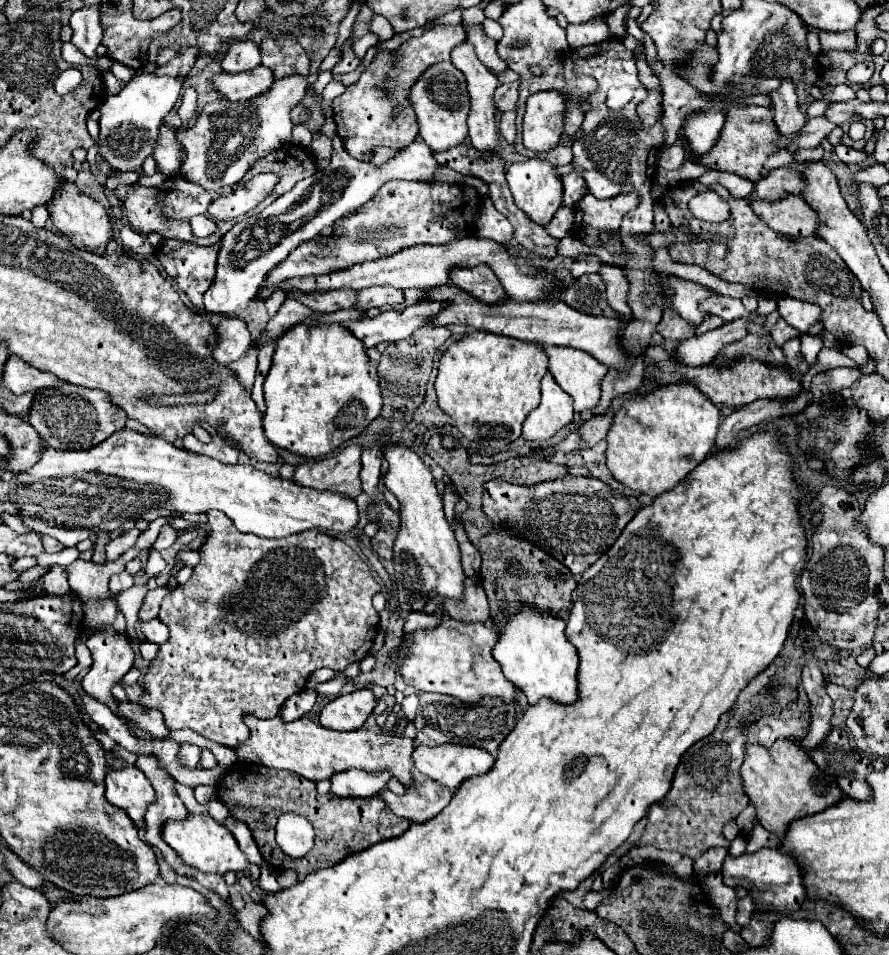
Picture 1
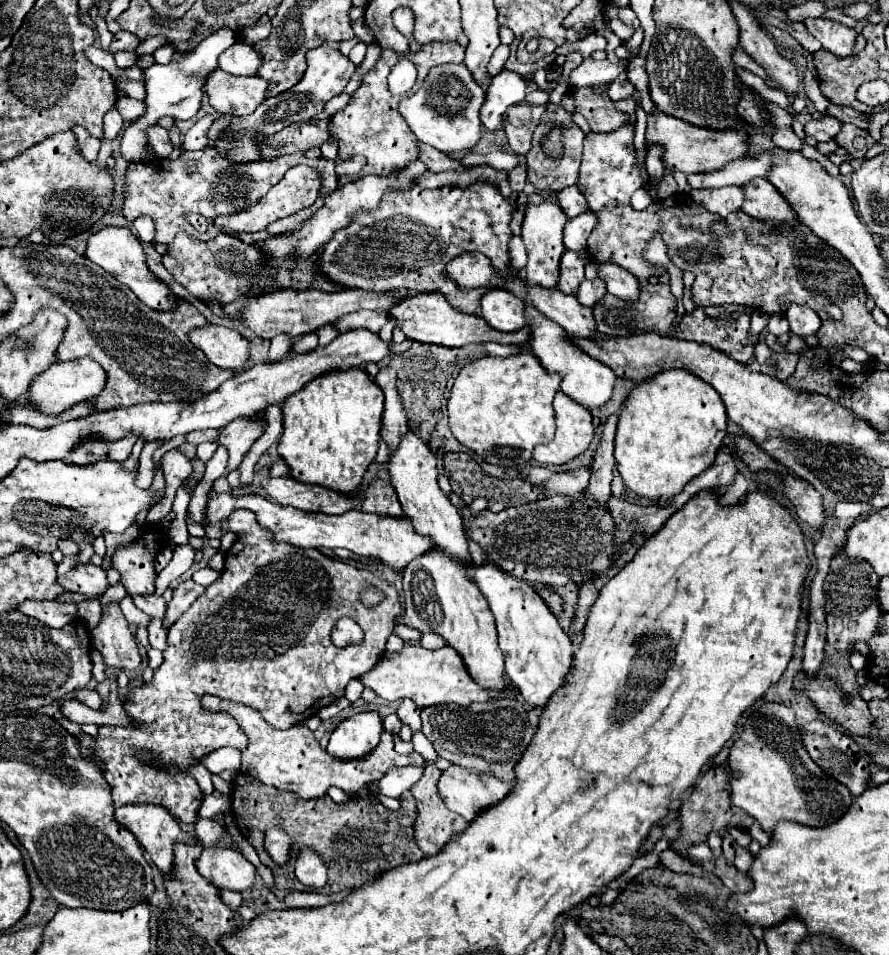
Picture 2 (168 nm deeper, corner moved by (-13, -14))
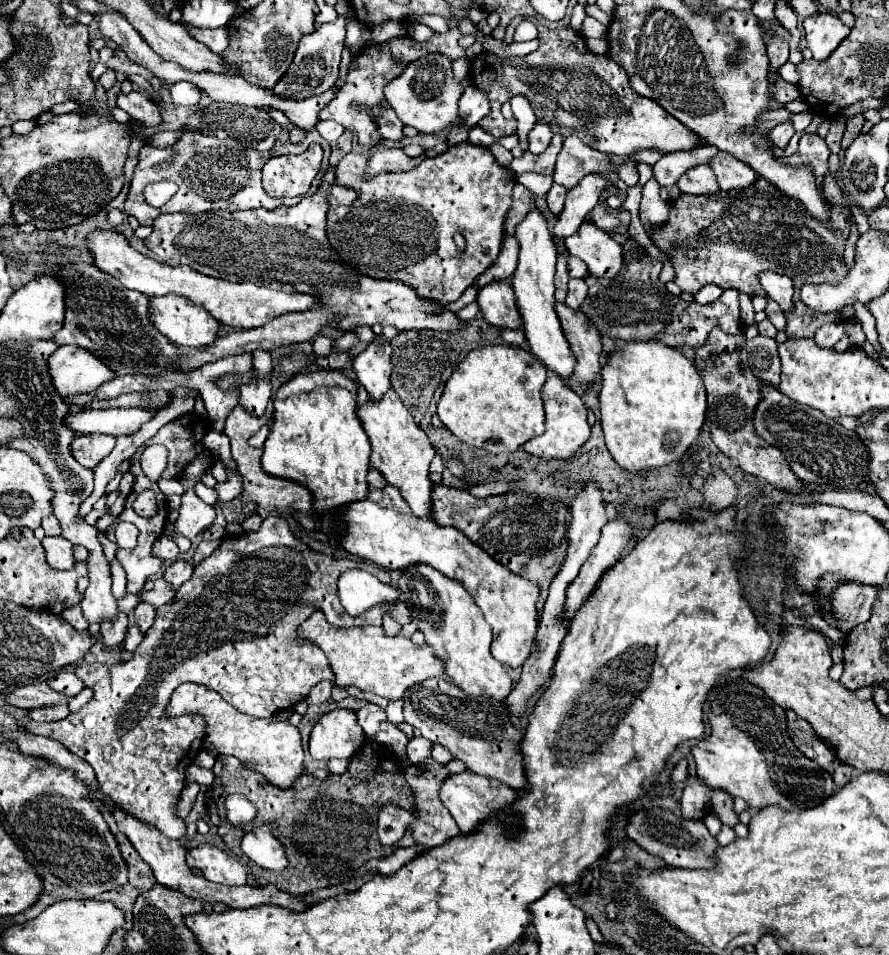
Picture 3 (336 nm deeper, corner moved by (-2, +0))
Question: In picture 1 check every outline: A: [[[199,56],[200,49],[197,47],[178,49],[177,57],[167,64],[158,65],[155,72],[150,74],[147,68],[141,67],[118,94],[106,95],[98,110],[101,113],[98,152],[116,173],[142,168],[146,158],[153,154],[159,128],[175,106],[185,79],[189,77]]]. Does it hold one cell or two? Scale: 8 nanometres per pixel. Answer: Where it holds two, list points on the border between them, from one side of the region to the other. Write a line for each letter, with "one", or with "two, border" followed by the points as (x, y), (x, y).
A: one

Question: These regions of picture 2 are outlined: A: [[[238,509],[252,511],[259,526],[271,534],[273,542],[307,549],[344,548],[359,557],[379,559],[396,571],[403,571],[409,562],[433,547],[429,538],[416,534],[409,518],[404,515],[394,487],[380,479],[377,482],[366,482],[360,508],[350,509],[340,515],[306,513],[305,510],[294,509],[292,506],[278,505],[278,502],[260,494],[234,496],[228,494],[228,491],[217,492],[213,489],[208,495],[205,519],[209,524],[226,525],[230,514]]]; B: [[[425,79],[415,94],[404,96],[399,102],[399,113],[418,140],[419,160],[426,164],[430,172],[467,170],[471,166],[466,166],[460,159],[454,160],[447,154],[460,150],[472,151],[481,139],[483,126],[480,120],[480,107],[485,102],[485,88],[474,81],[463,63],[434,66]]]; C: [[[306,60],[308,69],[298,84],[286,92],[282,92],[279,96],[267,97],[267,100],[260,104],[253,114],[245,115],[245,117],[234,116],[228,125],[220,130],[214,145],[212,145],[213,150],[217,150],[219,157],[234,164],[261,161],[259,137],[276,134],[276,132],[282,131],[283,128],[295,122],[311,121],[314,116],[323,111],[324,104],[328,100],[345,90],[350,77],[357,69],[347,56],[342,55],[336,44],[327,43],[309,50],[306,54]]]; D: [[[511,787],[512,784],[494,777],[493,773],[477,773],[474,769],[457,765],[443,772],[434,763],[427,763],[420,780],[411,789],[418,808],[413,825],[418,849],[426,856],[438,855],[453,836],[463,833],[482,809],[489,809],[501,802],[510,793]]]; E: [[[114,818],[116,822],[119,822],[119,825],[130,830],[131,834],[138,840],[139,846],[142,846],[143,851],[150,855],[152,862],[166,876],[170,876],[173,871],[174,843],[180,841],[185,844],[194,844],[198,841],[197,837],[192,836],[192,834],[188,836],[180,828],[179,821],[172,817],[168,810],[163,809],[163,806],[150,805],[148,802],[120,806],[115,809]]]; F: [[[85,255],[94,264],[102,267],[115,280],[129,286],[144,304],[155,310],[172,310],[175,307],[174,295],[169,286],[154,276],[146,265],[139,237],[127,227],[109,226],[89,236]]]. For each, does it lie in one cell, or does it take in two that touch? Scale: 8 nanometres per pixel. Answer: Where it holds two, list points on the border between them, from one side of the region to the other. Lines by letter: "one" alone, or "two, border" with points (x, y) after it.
A: two, border (359, 508), (368, 512), (376, 512), (380, 515), (405, 517)
B: two, border (419, 143), (423, 142), (432, 145), (446, 154)
C: one
D: two, border (442, 771), (436, 783), (437, 793), (452, 811), (459, 813), (468, 823)
E: one
F: one

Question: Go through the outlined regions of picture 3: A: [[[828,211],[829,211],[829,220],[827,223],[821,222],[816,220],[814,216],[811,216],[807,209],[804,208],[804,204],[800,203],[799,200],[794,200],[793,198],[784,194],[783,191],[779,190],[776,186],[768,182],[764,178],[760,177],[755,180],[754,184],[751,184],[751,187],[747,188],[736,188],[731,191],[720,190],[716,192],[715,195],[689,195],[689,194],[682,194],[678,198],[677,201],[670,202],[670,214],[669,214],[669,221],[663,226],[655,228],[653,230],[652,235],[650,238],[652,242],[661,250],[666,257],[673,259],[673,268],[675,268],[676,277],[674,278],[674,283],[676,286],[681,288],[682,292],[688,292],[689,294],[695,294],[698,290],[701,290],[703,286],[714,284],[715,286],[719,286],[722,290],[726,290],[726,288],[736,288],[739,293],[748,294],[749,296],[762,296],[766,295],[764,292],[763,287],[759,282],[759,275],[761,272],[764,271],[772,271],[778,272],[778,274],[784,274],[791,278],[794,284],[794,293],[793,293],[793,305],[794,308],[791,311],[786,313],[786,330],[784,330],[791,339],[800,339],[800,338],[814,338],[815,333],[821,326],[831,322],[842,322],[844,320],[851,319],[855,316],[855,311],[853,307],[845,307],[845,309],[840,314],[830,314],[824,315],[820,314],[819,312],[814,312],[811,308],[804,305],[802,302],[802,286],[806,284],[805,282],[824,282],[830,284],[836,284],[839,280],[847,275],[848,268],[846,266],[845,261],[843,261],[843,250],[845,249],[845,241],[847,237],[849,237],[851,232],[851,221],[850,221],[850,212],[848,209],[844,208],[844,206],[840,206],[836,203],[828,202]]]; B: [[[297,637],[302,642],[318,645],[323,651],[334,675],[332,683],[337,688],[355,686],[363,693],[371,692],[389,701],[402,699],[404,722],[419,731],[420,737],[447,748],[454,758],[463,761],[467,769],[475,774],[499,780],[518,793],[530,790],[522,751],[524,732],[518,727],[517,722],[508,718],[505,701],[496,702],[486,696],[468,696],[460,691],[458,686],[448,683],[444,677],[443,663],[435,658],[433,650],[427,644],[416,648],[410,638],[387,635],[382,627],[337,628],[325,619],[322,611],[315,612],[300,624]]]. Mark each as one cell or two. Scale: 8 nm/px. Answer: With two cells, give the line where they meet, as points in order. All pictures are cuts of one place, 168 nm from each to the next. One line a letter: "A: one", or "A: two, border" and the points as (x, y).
A: one
B: two, border (443, 677), (431, 676), (426, 680), (415, 683), (402, 694), (402, 698)

